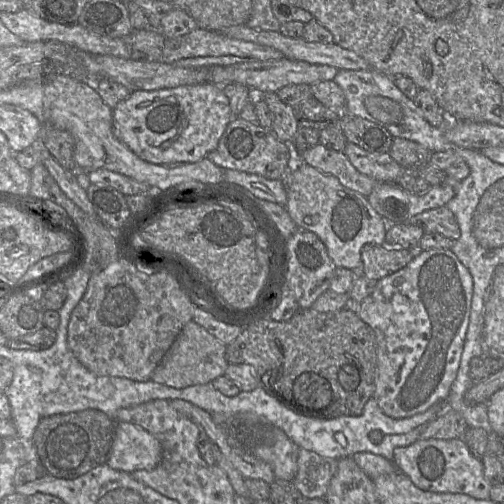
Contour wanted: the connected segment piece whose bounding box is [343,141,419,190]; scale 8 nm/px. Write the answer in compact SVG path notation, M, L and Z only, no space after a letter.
M347 141L343 150L344 154L349 158L352 165L362 174L369 176L370 178L378 182L397 182L402 186L409 186L412 179L419 177L408 177L405 170L392 158L388 153L370 153L361 147Z

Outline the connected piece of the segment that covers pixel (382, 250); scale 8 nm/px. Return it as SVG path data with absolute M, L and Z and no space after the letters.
M365 244L361 249L362 267L359 272L371 280L380 280L407 266L413 252L381 244Z

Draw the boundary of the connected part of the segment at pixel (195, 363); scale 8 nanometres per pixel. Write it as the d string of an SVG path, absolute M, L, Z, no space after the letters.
M191 320L184 325L150 380L175 389L211 383L223 376L229 365L226 360L226 347L205 328Z

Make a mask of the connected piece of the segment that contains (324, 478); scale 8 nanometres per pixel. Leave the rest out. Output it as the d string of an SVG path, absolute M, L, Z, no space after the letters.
M300 448L297 474L293 480L295 487L306 499L324 498L337 470L338 460Z

